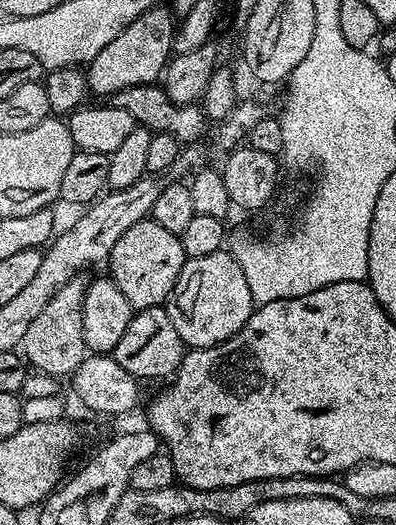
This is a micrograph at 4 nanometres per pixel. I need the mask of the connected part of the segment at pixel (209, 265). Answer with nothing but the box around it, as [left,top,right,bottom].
[164,249,255,349]

